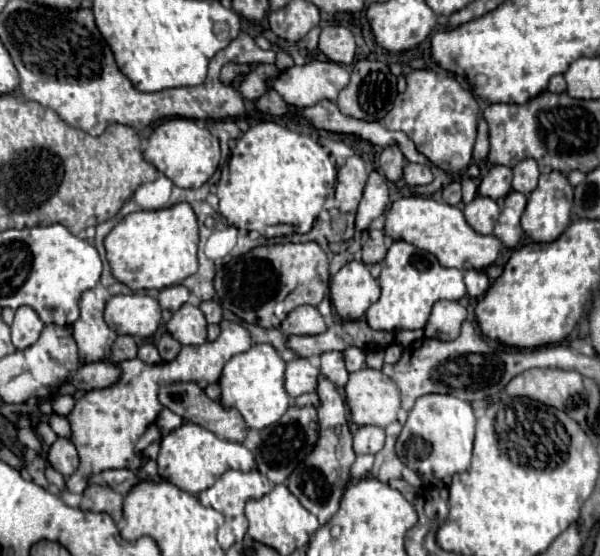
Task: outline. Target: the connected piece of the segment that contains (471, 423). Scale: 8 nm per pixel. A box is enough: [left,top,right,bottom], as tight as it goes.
[397,393,475,479]

